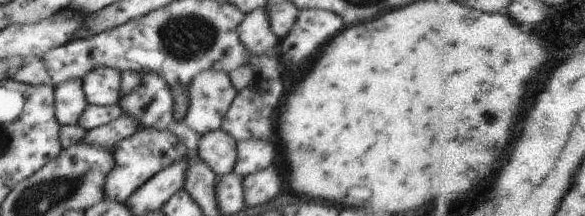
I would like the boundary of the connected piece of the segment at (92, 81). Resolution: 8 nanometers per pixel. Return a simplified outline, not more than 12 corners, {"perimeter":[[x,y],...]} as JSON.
{"perimeter":[[100,66],[82,80],[87,104],[118,101],[121,71]]}

